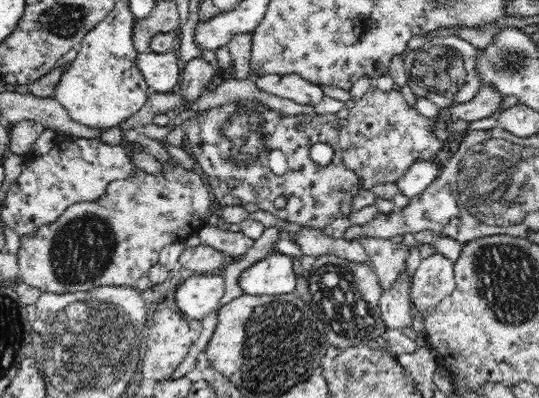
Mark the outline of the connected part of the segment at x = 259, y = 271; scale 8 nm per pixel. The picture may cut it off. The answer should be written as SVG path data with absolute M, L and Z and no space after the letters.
M275 252L250 266L239 282L244 294L284 295L295 293L296 279L293 258Z

